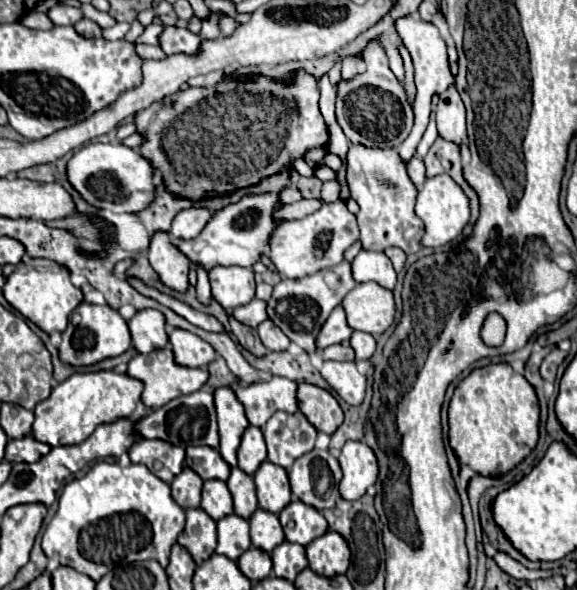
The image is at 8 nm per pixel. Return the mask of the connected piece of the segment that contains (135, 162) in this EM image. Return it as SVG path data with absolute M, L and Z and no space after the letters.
M90 143L68 161L68 179L72 187L96 209L108 209L112 213L138 213L150 207L158 195L152 177L154 165L140 151L124 143Z

